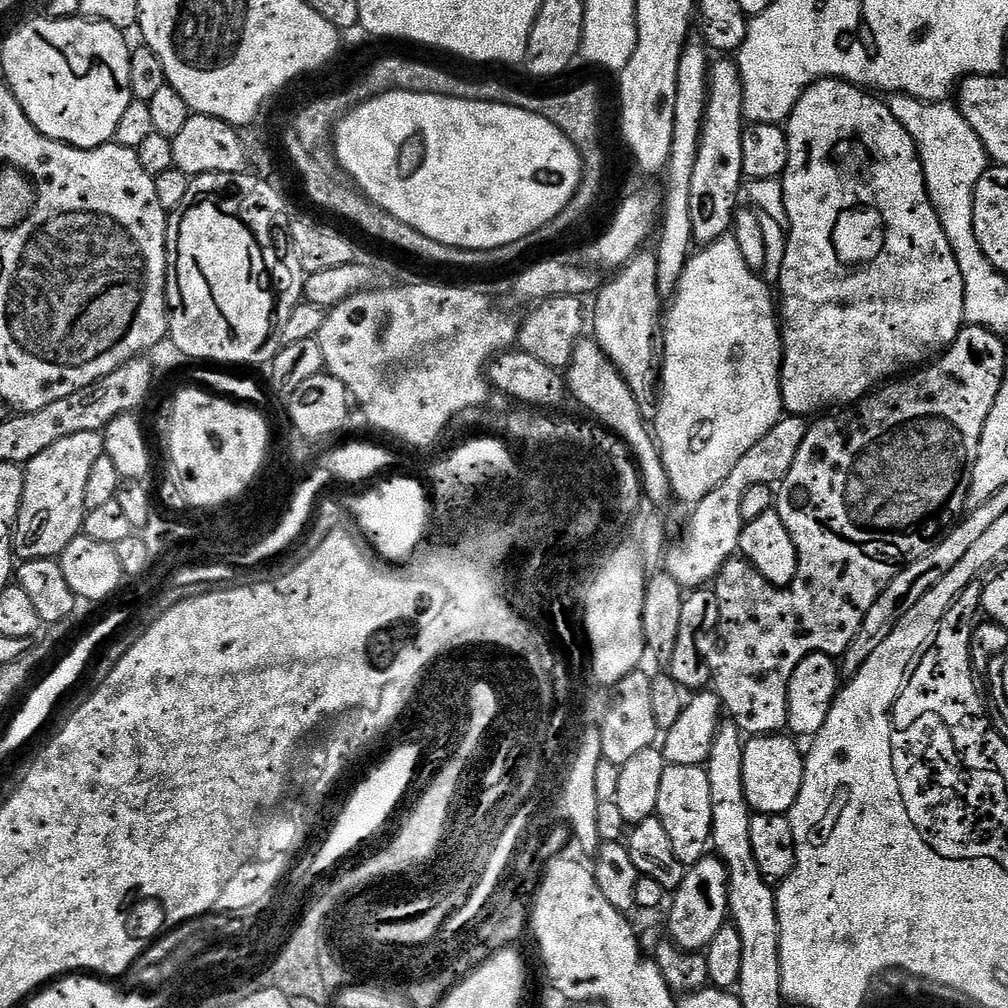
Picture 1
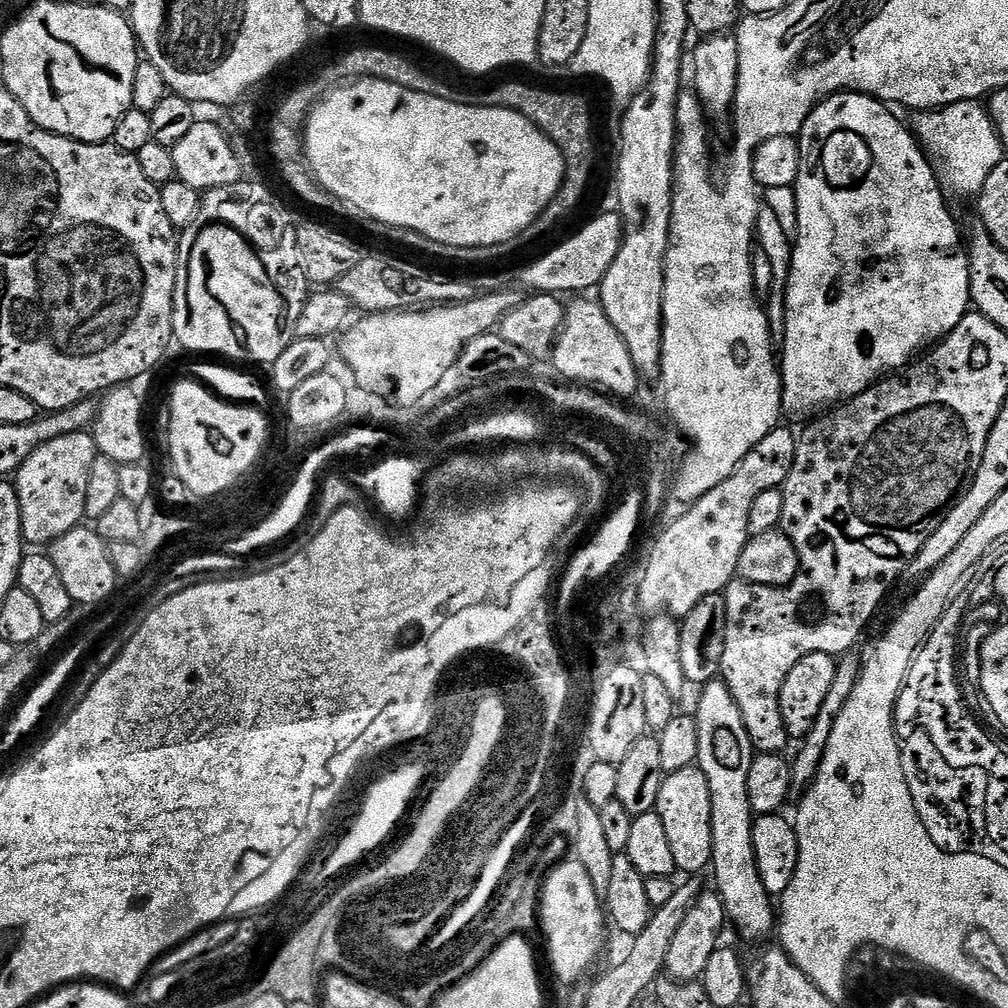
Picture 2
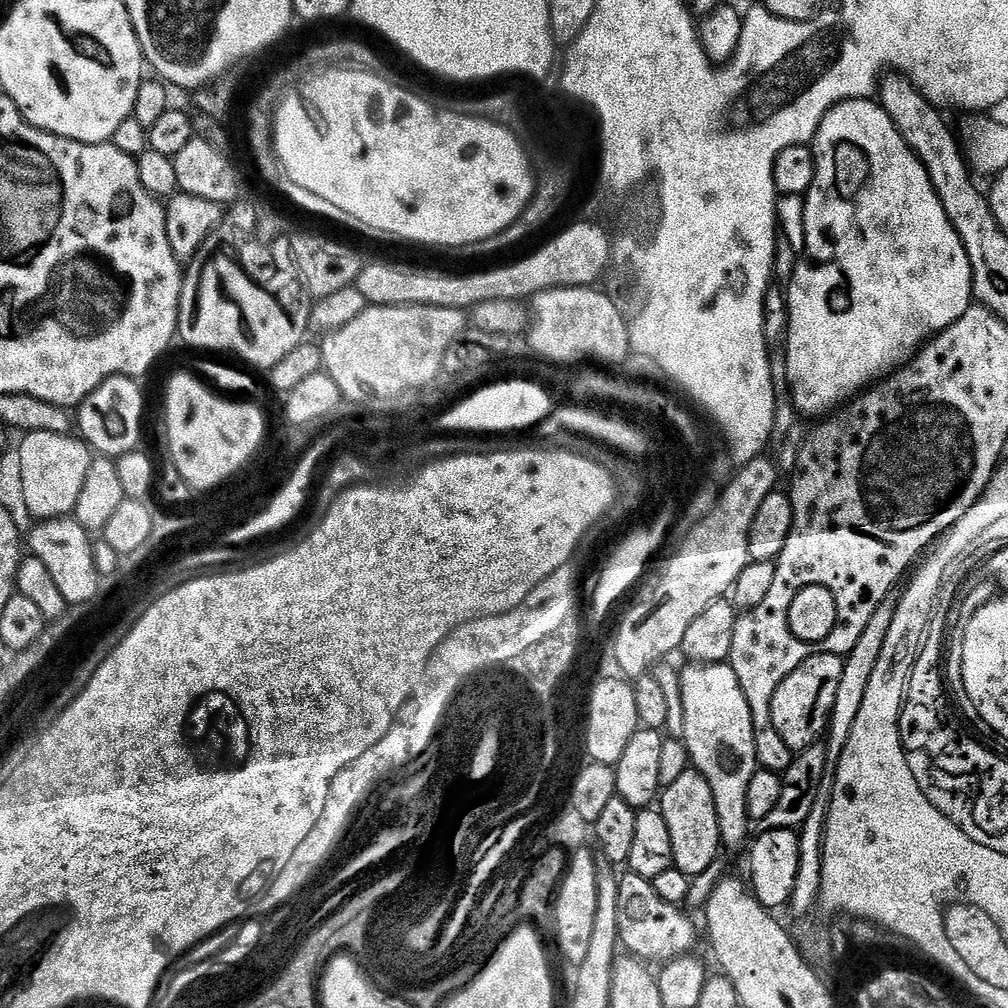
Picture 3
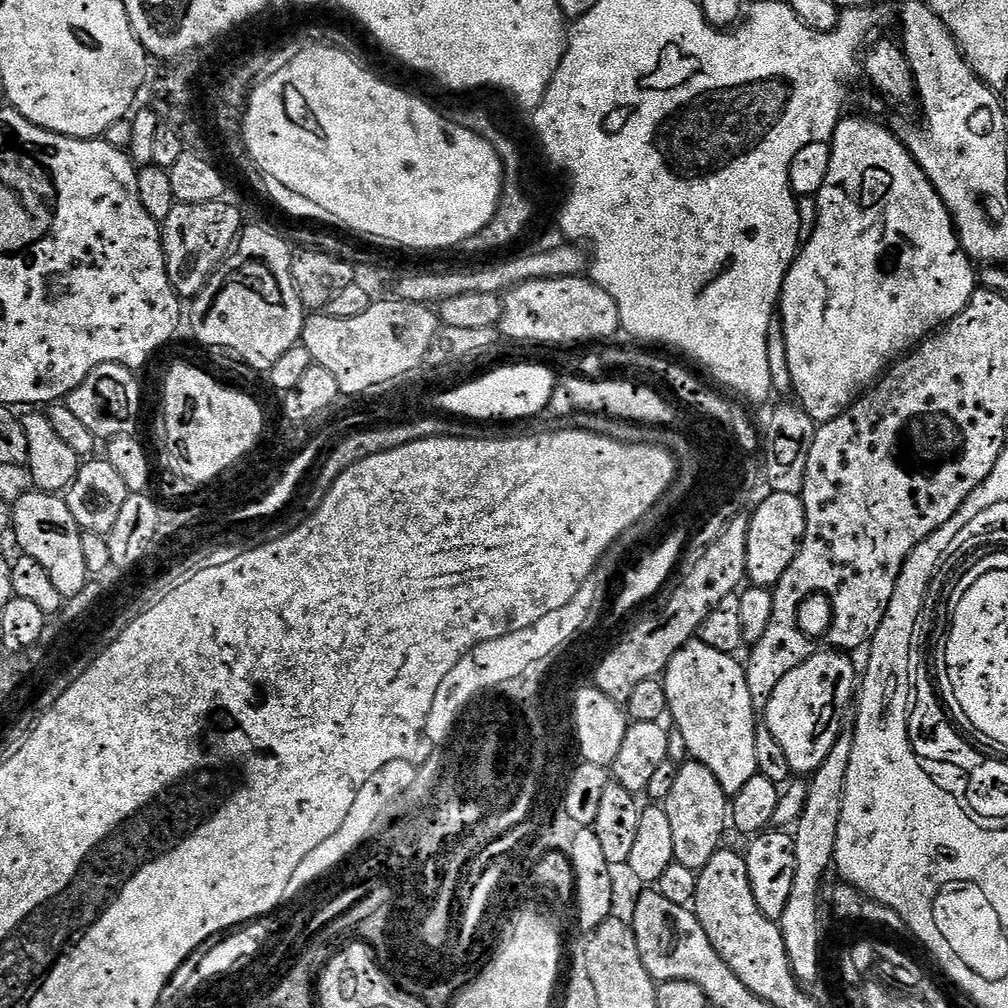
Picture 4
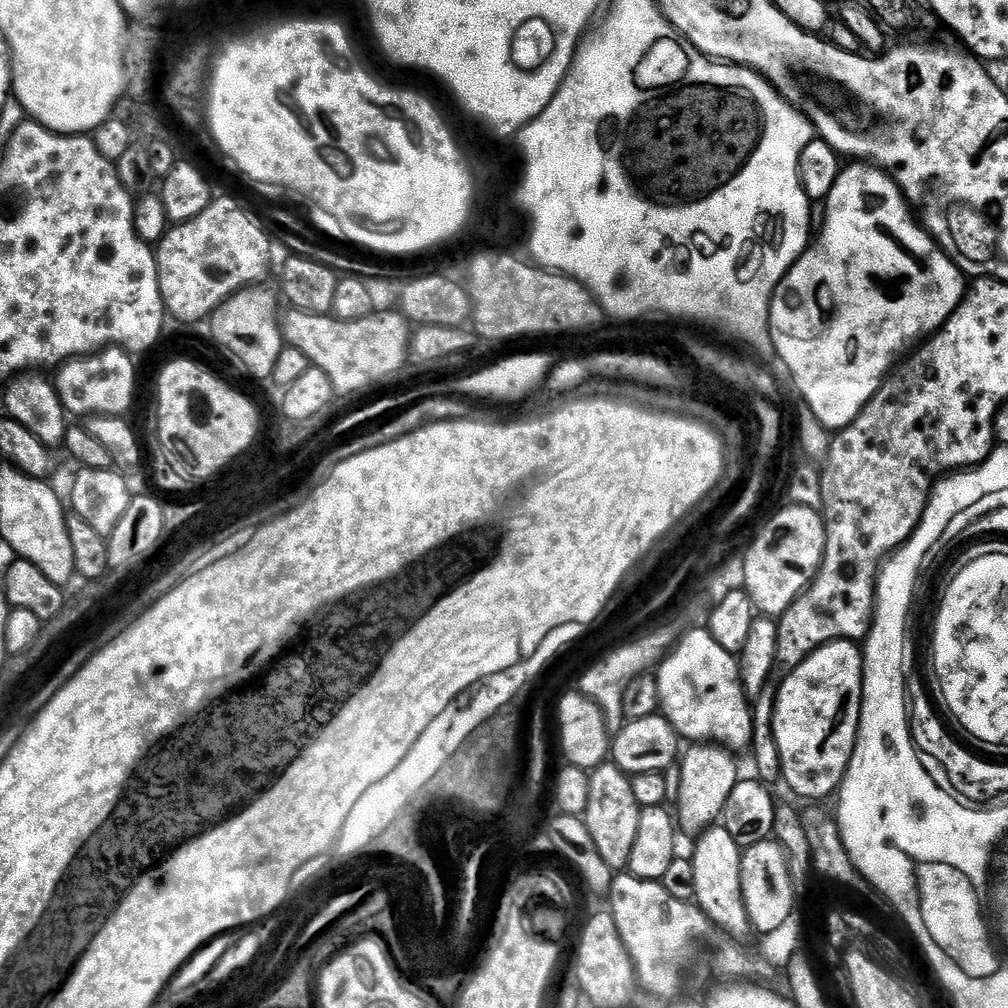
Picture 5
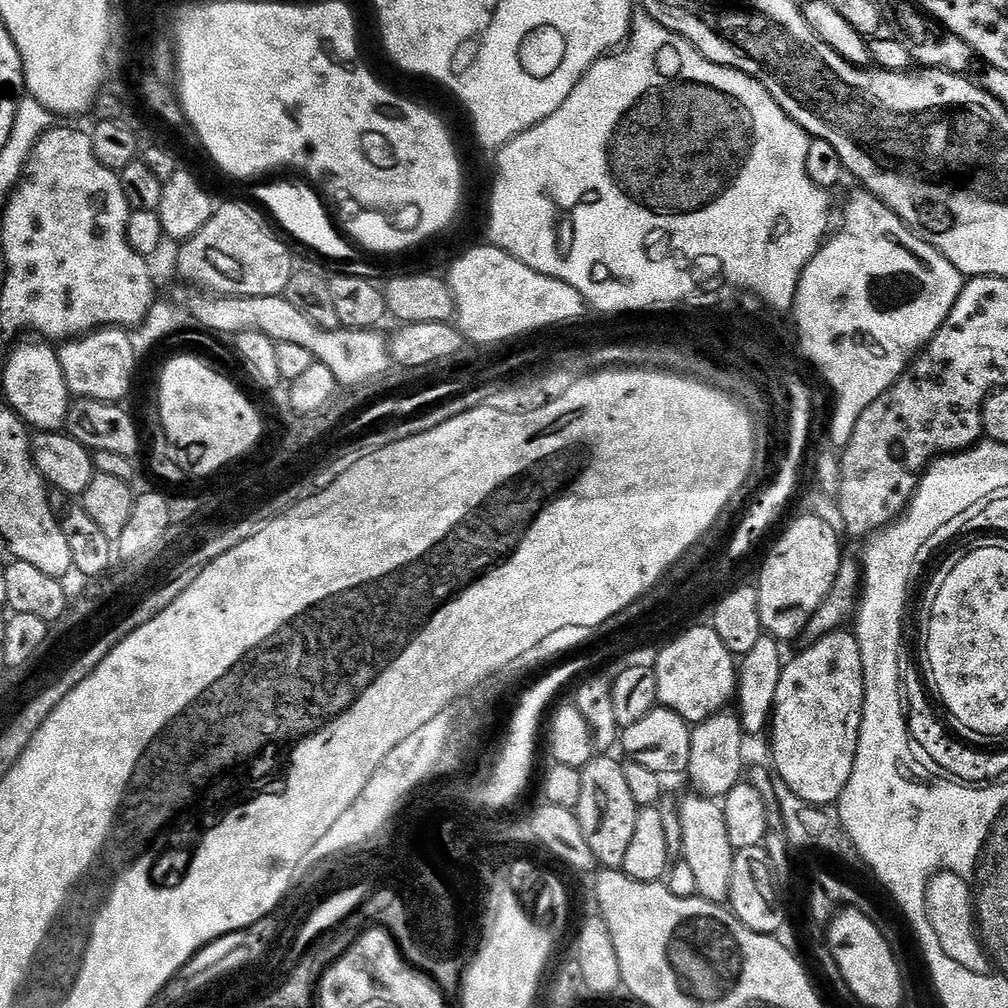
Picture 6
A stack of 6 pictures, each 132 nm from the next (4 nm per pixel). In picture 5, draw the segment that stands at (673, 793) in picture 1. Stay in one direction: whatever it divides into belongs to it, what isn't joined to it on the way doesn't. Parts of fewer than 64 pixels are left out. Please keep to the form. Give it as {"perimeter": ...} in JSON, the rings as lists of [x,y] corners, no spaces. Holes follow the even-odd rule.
{"perimeter":[[[700,742],[683,753],[679,761],[682,770],[681,790],[674,802],[674,815],[681,833],[707,832],[724,815],[724,803],[730,798],[738,779],[733,753],[723,746],[711,742]]]}

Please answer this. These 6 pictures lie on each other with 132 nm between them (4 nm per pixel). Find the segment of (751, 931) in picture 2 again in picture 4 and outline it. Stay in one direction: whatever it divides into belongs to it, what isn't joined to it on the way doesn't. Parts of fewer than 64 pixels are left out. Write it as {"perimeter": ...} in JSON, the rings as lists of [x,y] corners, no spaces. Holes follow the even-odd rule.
{"perimeter":[[[694,638],[669,662],[662,673],[666,702],[670,720],[674,723],[675,731],[681,732],[686,740],[688,754],[691,759],[706,766],[728,797],[734,797],[750,778],[758,775],[756,767],[758,758],[754,758],[754,738],[758,723],[758,710],[750,698],[750,686],[746,686],[745,665],[736,661],[737,657],[730,652],[714,650],[714,646],[706,646],[698,638]]]}

